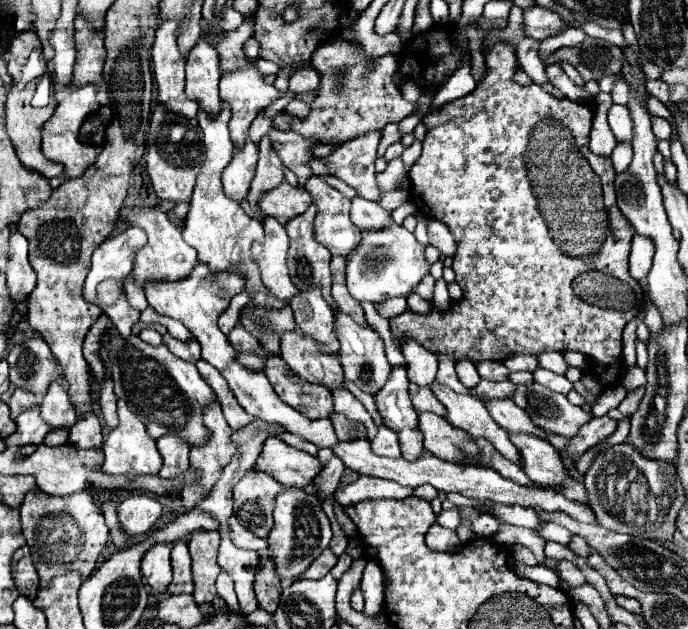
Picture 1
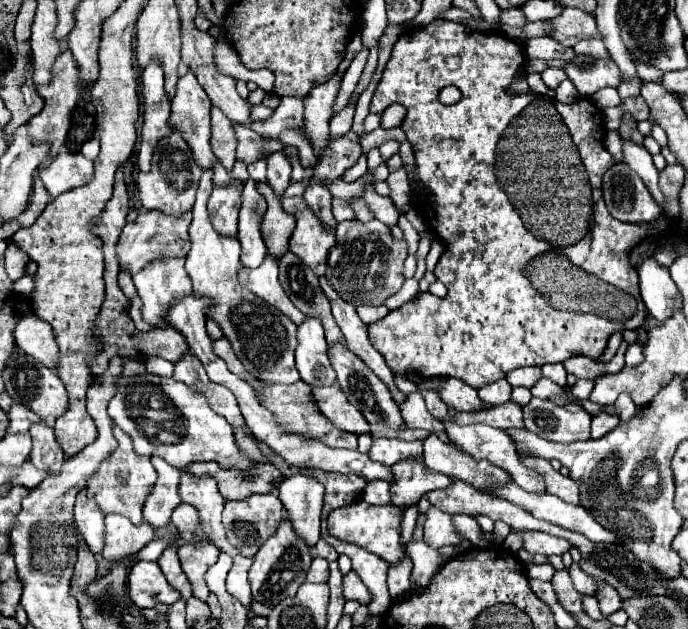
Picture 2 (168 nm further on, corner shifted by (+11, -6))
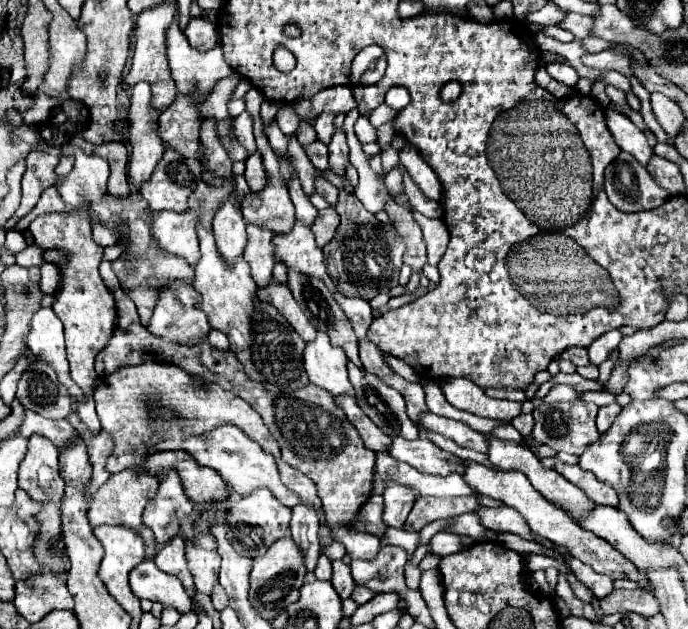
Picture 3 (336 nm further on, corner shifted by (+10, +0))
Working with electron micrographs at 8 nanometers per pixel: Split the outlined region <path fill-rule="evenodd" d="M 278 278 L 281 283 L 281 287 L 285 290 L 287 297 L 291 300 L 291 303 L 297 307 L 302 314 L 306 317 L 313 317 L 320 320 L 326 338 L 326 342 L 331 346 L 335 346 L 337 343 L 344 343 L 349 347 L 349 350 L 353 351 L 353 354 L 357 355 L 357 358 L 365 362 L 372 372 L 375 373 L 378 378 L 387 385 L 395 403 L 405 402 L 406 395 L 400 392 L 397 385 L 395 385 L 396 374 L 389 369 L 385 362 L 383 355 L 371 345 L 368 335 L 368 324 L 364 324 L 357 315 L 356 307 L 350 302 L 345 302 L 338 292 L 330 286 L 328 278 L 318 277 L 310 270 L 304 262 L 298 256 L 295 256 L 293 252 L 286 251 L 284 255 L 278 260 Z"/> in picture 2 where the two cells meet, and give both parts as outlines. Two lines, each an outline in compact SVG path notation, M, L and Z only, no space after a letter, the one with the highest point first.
M286 251L278 260L278 278L291 303L306 317L320 320L329 347L346 343L332 314L330 301L320 287L320 277L293 252Z
M320 277L320 287L330 301L336 324L346 340L345 345L387 385L395 403L400 405L405 402L406 395L395 385L396 374L389 369L383 355L371 345L368 324L361 321L356 307L339 296L338 292L330 286L328 278Z

